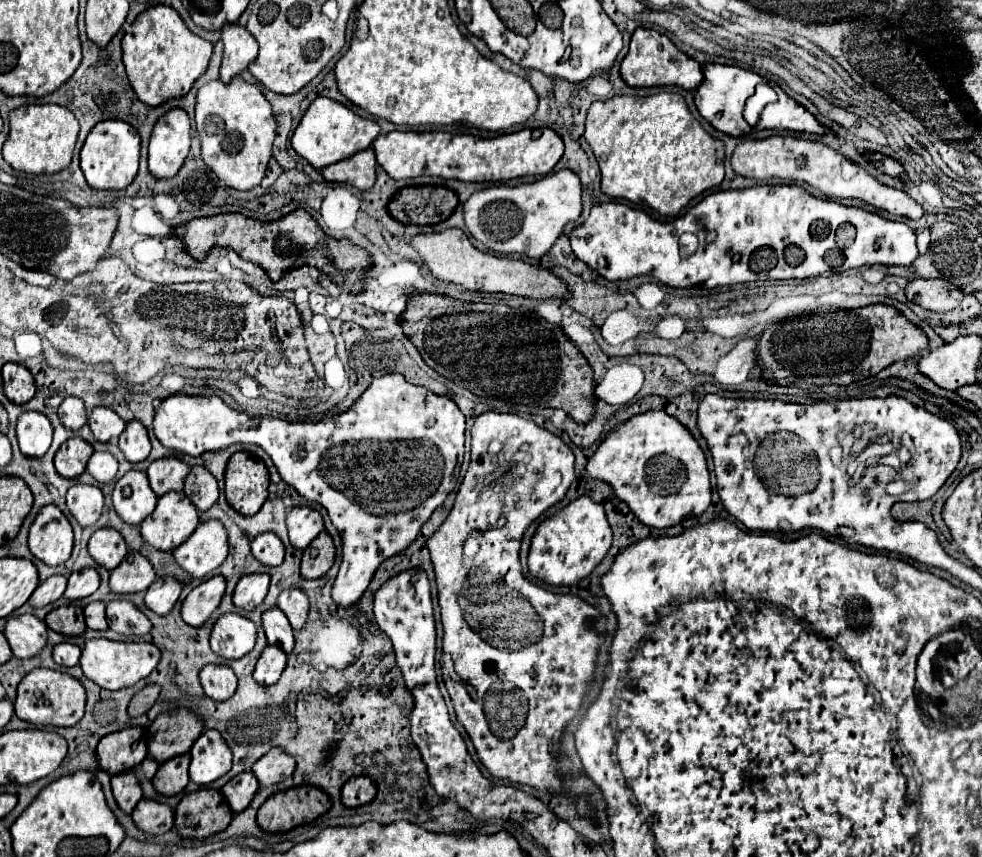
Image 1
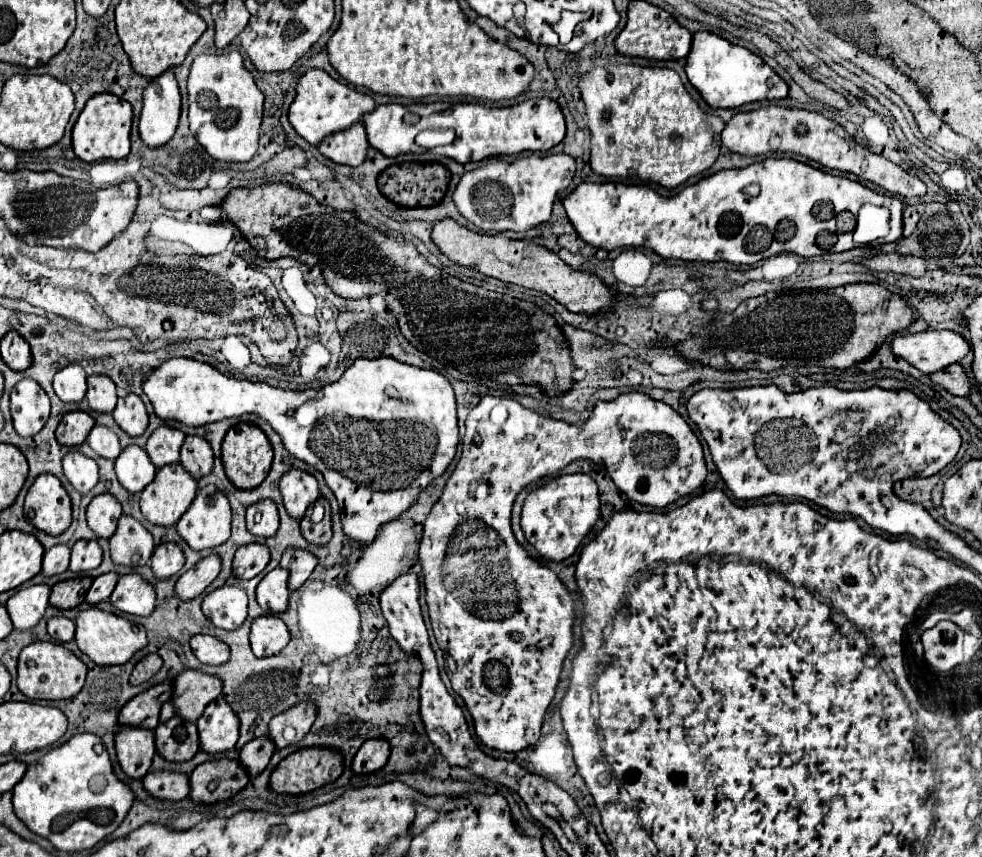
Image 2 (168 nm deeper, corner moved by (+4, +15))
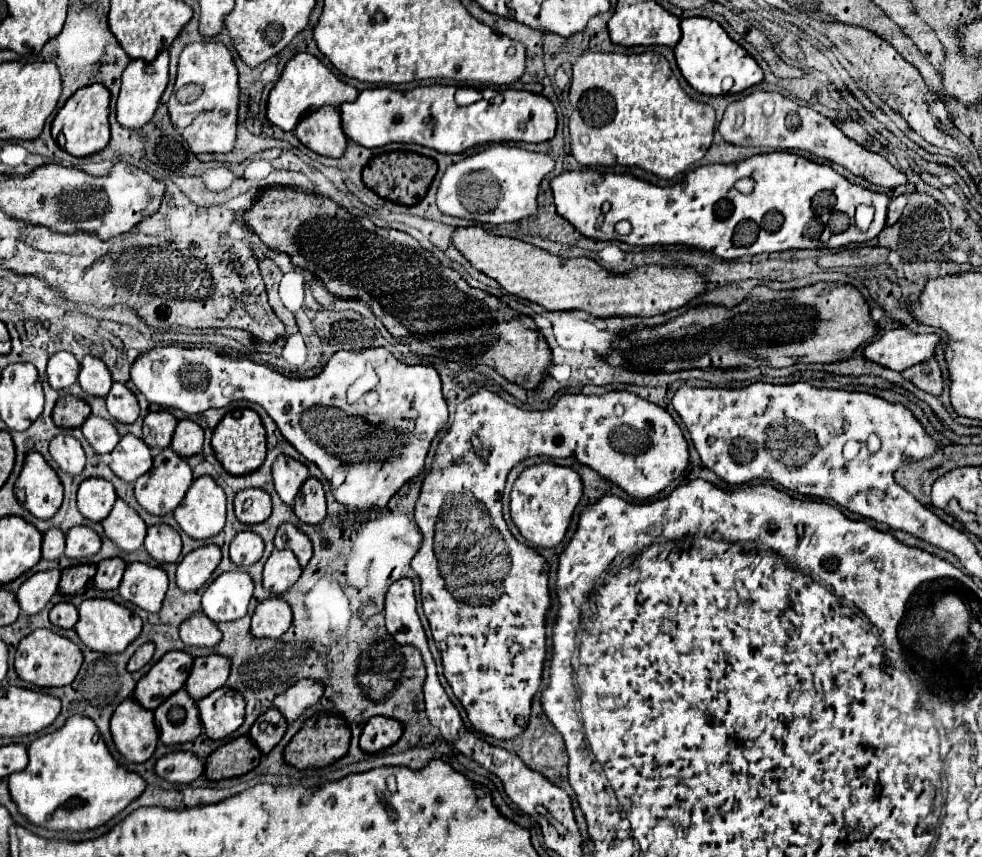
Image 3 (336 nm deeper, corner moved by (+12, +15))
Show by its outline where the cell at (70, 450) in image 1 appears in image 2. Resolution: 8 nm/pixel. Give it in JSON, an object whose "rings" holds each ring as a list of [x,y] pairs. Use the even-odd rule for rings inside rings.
{"rings":[[[69,412],[61,418],[61,422],[57,426],[57,432],[55,432],[55,438],[63,446],[79,446],[89,436],[93,424],[95,424],[95,420],[89,414]]]}

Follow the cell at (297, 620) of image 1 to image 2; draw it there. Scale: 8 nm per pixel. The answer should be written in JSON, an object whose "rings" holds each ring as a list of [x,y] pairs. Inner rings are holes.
{"rings":[[[287,548],[287,552],[281,558],[281,568],[287,568],[291,572],[287,586],[289,590],[297,590],[303,586],[303,582],[311,576],[311,572],[317,566],[317,558],[305,550],[295,550],[295,548]]]}

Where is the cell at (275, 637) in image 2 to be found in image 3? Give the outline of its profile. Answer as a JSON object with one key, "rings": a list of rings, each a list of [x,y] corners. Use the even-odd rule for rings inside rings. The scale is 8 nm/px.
{"rings":[[[283,596],[267,598],[259,602],[253,620],[251,620],[251,634],[257,638],[281,638],[283,632],[291,626],[291,606]]]}

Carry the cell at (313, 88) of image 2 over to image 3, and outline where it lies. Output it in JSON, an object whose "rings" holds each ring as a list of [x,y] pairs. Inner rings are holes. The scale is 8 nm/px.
{"rings":[[[301,52],[301,54],[295,54],[285,64],[281,78],[271,88],[269,100],[267,100],[267,118],[269,118],[271,124],[275,124],[275,126],[279,126],[279,128],[283,128],[287,132],[293,132],[303,114],[311,112],[311,110],[317,110],[317,108],[321,108],[325,104],[337,108],[343,102],[353,102],[357,98],[357,94],[359,92],[351,84],[339,80],[339,76],[335,76],[313,54]]]}

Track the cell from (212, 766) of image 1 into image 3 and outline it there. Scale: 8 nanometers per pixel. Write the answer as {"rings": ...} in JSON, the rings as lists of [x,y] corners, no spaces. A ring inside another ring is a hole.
{"rings":[[[221,686],[199,700],[201,722],[211,740],[221,740],[233,734],[245,718],[245,700],[233,688]]]}

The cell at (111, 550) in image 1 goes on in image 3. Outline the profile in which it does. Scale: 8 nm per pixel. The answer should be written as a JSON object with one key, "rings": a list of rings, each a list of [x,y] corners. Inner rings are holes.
{"rings":[[[87,478],[79,484],[77,506],[81,514],[93,522],[101,522],[103,516],[111,512],[115,500],[117,500],[117,494],[109,480]]]}

